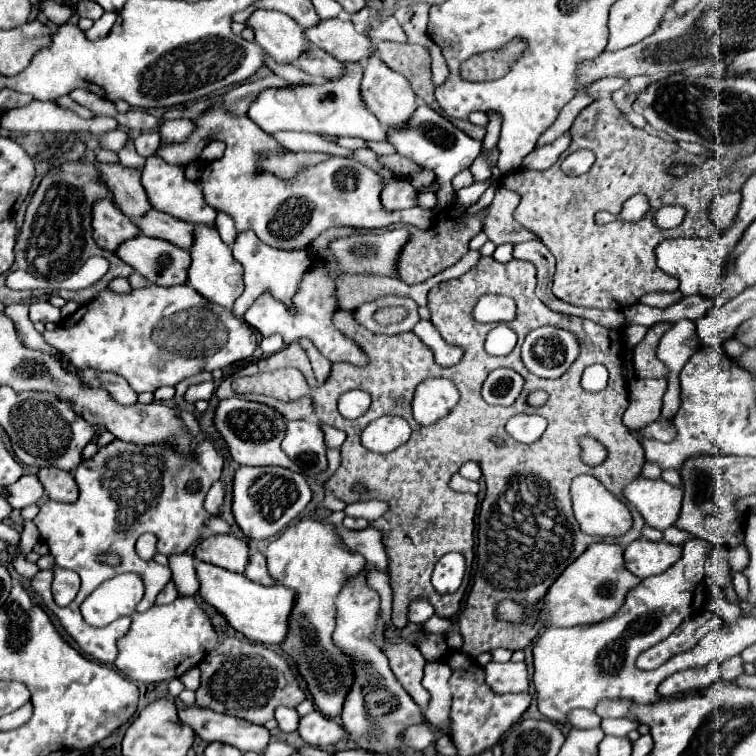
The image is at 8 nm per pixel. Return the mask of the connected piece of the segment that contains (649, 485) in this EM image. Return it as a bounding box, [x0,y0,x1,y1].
[622,477,682,531]

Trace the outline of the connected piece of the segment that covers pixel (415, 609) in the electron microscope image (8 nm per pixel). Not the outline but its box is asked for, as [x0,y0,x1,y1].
[408,597,434,625]

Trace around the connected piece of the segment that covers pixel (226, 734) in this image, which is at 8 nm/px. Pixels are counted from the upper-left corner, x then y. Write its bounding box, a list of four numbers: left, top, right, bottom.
[180,707,270,753]

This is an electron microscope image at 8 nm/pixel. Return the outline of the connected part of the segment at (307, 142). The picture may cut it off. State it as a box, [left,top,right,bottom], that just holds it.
[272,133,353,157]

